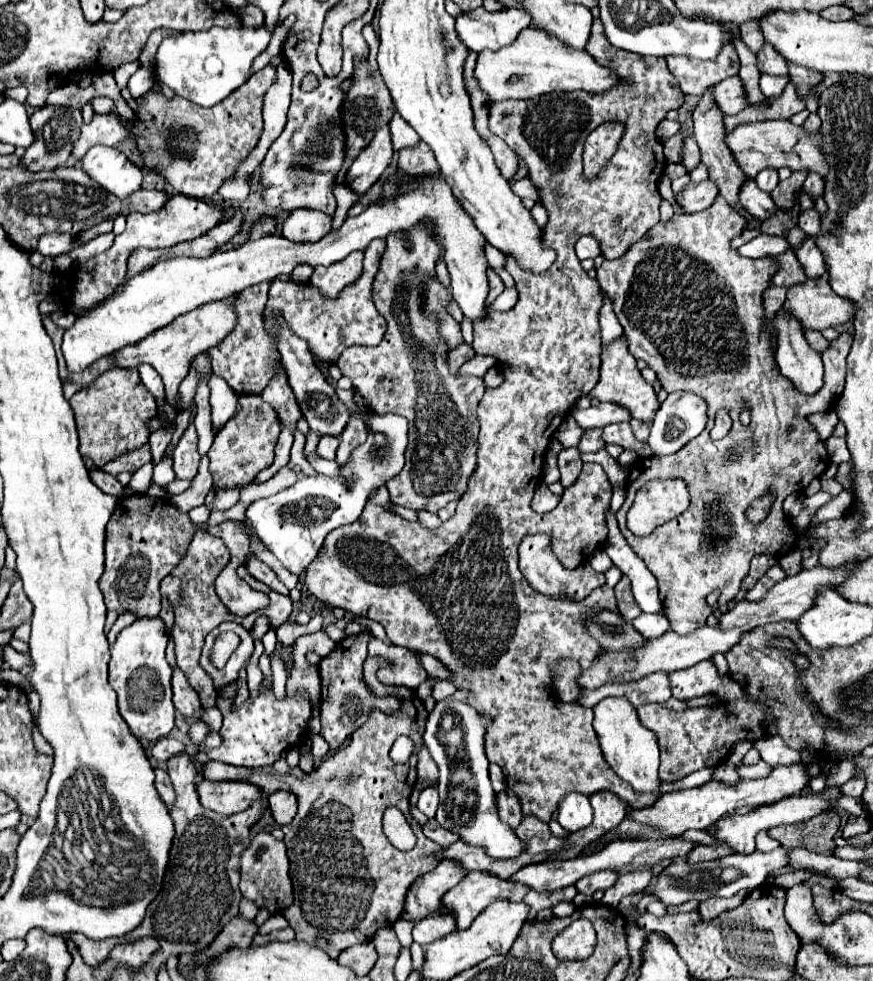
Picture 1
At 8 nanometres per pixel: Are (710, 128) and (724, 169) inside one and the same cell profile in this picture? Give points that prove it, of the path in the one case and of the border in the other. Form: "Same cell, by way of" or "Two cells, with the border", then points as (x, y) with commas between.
Same cell, by way of (715, 149)

